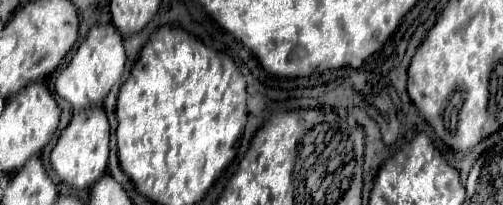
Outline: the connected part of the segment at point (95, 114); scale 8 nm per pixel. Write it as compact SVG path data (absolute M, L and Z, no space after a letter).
M103 106L91 108L91 112L75 112L69 126L63 128L53 152L51 164L63 182L73 188L87 188L107 170L109 156L109 122L103 112Z

